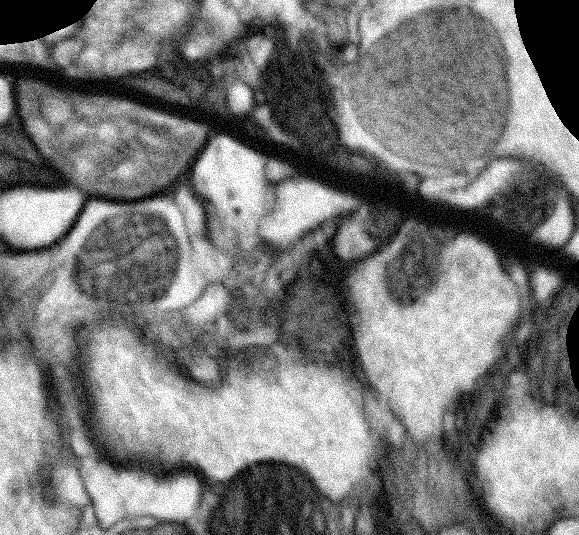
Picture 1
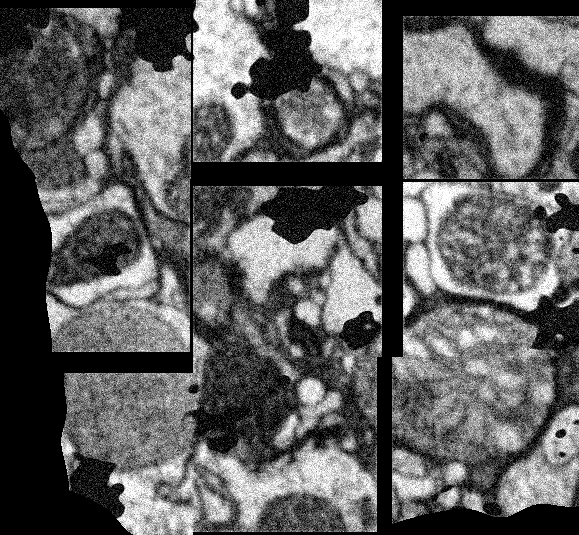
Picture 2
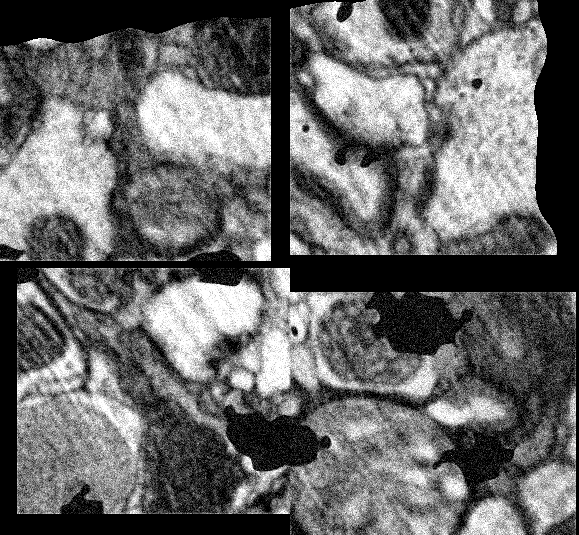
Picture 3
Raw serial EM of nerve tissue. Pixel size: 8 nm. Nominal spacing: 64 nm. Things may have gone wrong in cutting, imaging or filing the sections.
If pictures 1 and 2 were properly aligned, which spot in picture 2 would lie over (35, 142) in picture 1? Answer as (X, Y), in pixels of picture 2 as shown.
(553, 381)

